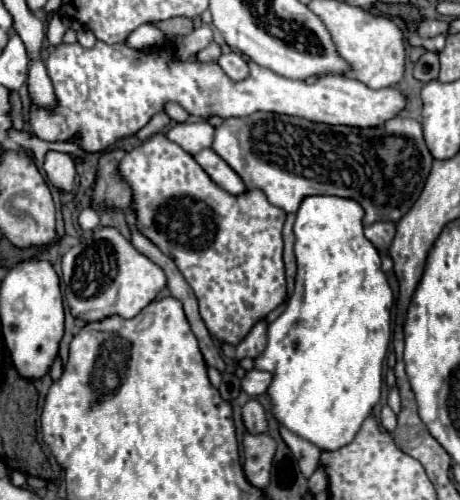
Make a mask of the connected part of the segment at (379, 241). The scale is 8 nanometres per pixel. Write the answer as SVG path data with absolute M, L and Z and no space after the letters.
M377 221L369 227L365 227L365 237L381 251L387 253L393 237L395 237L395 223L391 221Z

